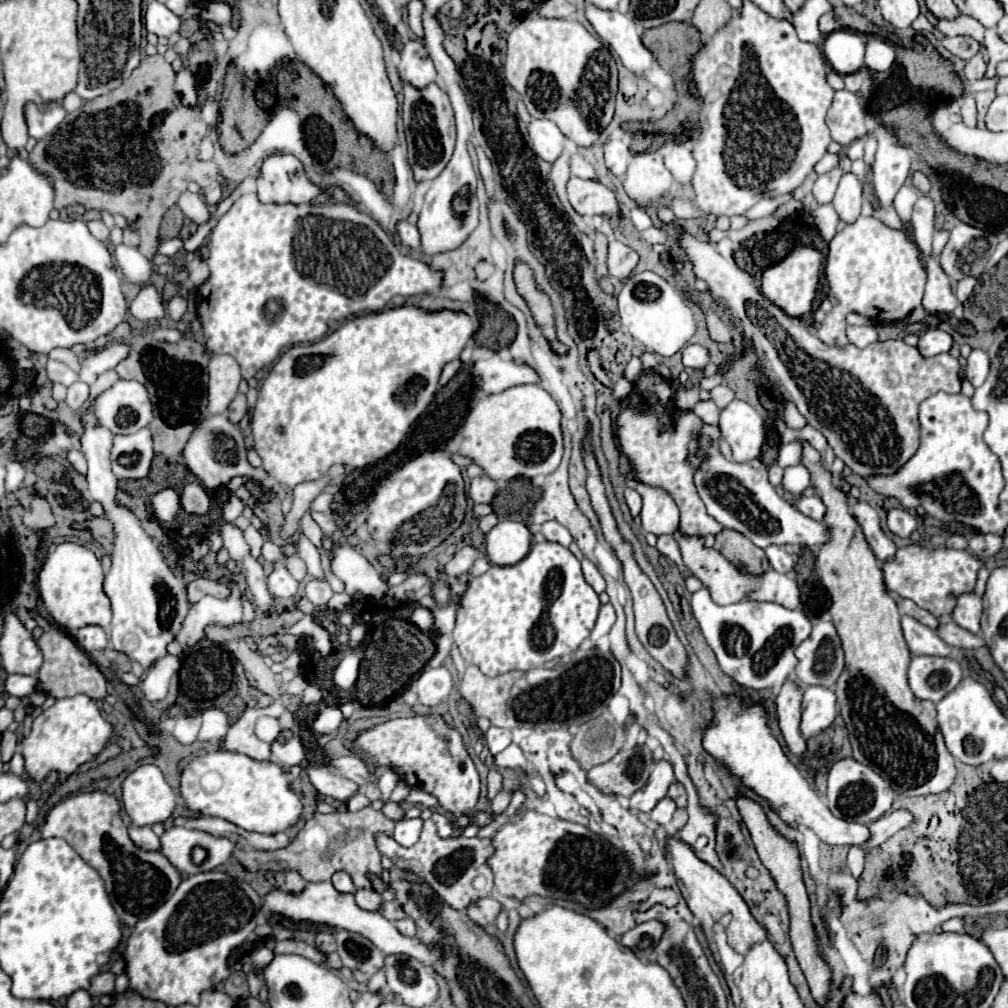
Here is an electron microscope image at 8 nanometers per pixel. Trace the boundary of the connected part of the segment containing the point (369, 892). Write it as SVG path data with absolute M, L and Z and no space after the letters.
M357 889L355 891L355 901L361 909L367 909L367 911L379 911L379 905L381 905L381 895L373 889Z

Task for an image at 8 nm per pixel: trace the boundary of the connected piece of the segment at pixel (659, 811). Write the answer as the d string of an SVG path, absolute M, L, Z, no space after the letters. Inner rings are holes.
M663 797L663 799L655 805L655 809L649 813L649 819L651 819L653 823L657 823L657 825L665 825L665 823L671 821L675 809L677 809L677 805L673 803L673 799L671 799L671 797Z

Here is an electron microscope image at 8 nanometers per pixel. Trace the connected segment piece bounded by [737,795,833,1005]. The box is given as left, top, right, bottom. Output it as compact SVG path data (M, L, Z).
M737 795L737 809L747 825L747 829L751 831L751 839L757 847L757 853L763 861L763 865L771 871L771 875L777 881L777 887L781 889L781 893L787 897L789 903L789 913L791 913L791 945L795 951L795 957L805 973L805 979L809 983L811 995L817 1001L817 1005L825 1005L829 999L829 991L831 991L831 979L833 979L833 971L827 965L827 961L823 959L821 951L819 951L819 939L815 935L813 929L813 921L811 921L811 901L807 895L807 887L803 883L803 871L801 871L801 861L799 861L799 849L795 845L795 841L783 837L767 819L767 815L763 813L761 805L749 797Z

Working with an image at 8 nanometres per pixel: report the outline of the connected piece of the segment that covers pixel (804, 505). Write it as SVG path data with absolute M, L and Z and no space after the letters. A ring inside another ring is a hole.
M811 495L811 497L801 497L797 503L795 503L795 507L803 513L803 515L807 515L807 517L811 517L811 519L815 519L815 521L821 521L821 519L825 519L825 505L823 505L823 501L817 497L817 495Z

